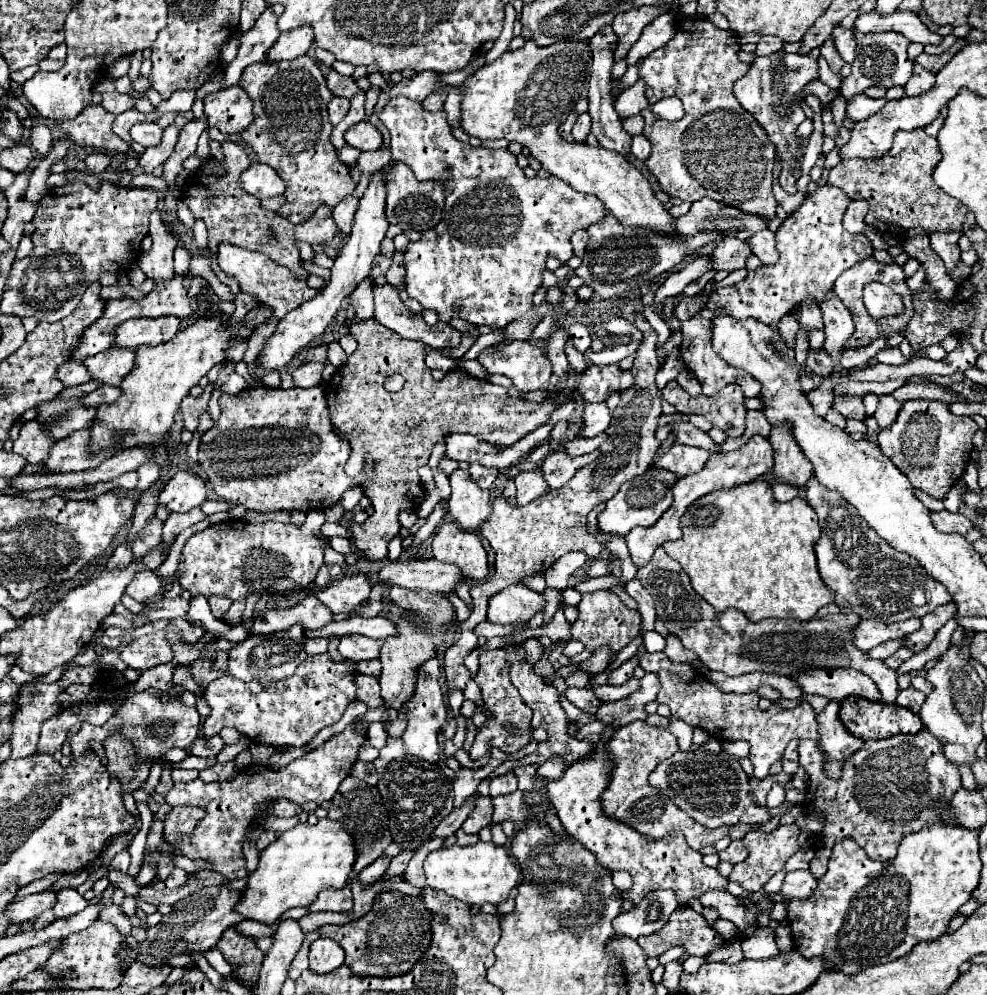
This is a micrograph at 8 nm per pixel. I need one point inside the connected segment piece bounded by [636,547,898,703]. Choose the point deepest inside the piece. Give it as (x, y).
(727, 642)

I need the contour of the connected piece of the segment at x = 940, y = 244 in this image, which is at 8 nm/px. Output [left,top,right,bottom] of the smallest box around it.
[930,233,960,273]

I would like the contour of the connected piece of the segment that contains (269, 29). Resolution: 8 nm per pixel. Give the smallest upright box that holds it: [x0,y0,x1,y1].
[220,7,280,89]

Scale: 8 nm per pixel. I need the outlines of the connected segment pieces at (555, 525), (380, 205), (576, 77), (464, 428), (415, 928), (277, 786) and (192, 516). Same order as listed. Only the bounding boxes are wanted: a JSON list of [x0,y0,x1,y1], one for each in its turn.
[[444,315,662,689],[256,171,390,369],[460,41,674,233],[326,319,576,561],[320,891,432,975],[166,723,368,879],[162,507,206,547]]

